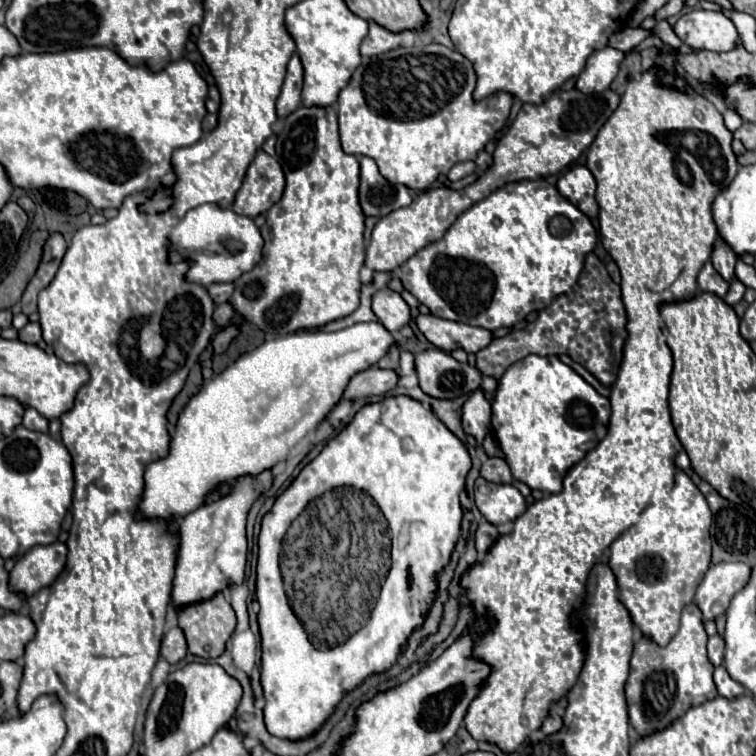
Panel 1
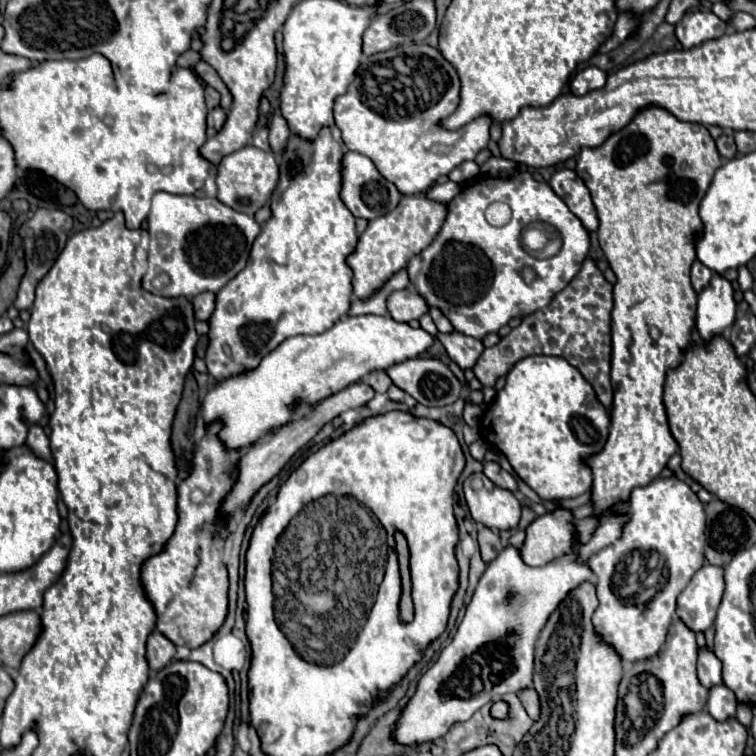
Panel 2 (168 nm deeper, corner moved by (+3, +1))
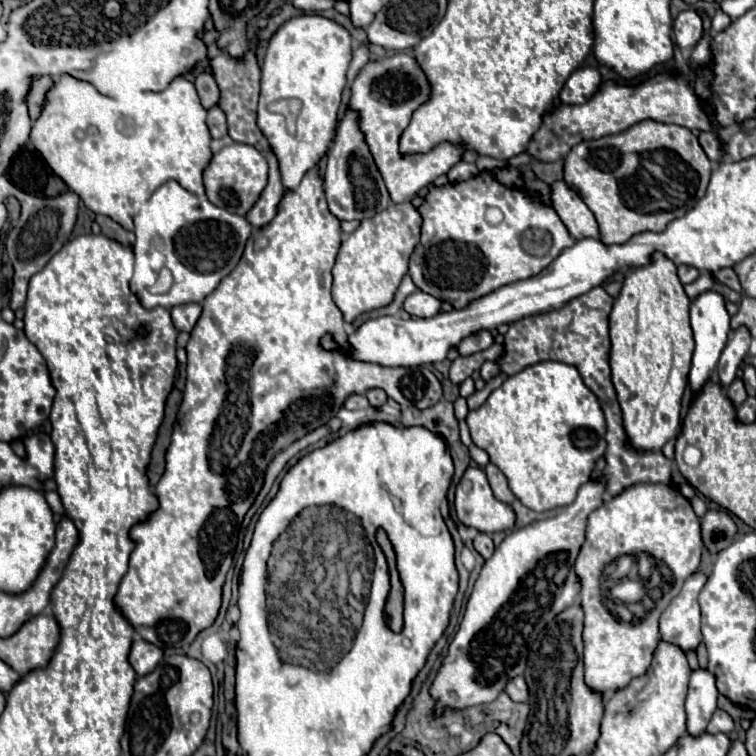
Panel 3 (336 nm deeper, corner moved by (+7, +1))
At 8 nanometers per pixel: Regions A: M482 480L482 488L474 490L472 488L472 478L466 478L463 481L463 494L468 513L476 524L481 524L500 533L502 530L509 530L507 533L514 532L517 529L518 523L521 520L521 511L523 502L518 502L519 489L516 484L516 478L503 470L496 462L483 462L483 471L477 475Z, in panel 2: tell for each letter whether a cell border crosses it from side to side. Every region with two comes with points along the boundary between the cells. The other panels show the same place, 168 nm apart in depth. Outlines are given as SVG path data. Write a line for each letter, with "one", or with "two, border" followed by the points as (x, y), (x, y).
A: two, border (481, 472), (495, 485), (517, 495)

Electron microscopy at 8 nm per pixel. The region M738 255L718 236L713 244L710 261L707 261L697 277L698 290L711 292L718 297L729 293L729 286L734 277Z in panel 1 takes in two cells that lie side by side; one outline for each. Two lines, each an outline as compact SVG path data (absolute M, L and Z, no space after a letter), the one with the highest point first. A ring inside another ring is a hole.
M718 236L713 244L713 252L711 252L710 262L715 270L723 276L723 278L732 281L734 277L735 264L738 261L738 255L724 242L723 238Z
M707 261L697 277L698 290L702 292L711 292L718 297L725 297L729 293L731 281L723 278L718 271L715 270L712 263Z

